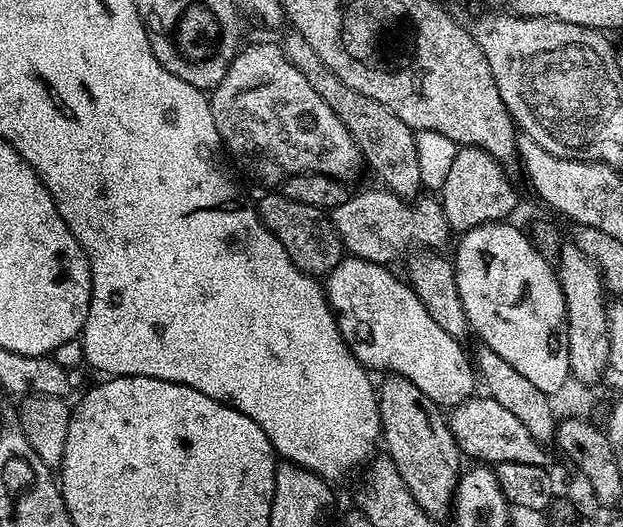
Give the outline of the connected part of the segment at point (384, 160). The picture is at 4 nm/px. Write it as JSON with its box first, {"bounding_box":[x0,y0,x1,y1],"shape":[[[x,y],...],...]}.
{"bounding_box":[282,31,423,198],"shape":[[[288,31],[282,40],[282,48],[290,63],[294,63],[294,67],[306,75],[306,83],[310,83],[310,87],[314,87],[314,91],[318,91],[326,103],[330,103],[334,115],[338,115],[338,119],[342,119],[344,126],[352,132],[367,168],[369,165],[380,176],[379,184],[398,197],[415,198],[421,192],[423,181],[422,171],[419,170],[417,134],[412,128],[402,123],[402,119],[398,119],[390,107],[382,107],[378,99],[370,99],[370,95],[362,95],[358,90],[346,87],[342,79],[331,73],[322,59],[318,59],[318,51],[306,43],[301,33]]]}

